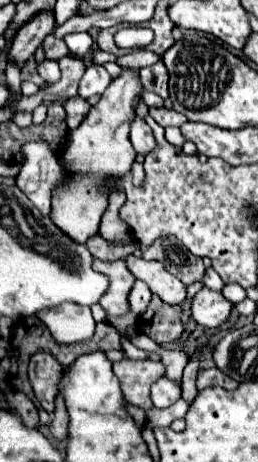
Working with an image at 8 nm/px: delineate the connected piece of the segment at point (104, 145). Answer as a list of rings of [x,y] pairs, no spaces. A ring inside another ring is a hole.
[[[123,67],[121,75],[109,83],[107,91],[101,95],[99,103],[91,107],[81,125],[75,131],[69,131],[61,159],[71,173],[71,183],[55,191],[51,221],[75,241],[85,243],[91,235],[99,231],[101,215],[107,209],[105,181],[109,177],[123,177],[135,161],[137,153],[129,141],[129,125],[135,117],[133,103],[141,97],[141,93],[143,85],[139,79],[139,69]]]

